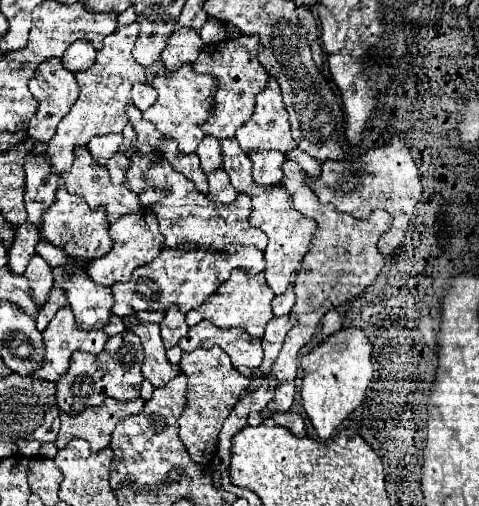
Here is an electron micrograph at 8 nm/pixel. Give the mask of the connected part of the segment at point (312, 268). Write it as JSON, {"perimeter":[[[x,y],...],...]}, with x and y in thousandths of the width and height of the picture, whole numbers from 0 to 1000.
{"perimeter":[[[599,316],[591,324],[591,368],[608,383],[612,407],[633,427],[641,427],[666,443],[666,458],[658,462],[649,494],[637,502],[628,534],[616,545],[612,573],[616,573],[620,597],[616,597],[612,613],[603,617],[603,625],[612,625],[620,632],[620,640],[599,656],[591,688],[570,719],[570,731],[553,743],[557,755],[574,751],[578,759],[612,755],[620,747],[620,700],[649,672],[649,664],[662,652],[662,644],[670,640],[670,628],[678,625],[678,617],[720,601],[729,589],[745,585],[762,565],[770,565],[787,549],[787,542],[800,526],[800,510],[787,494],[787,474],[820,443],[820,427],[804,415],[779,415],[779,423],[770,431],[749,435],[729,423],[704,419],[691,403],[670,403],[662,395],[662,387],[653,383],[653,375],[637,364],[628,328],[612,316]]]}

